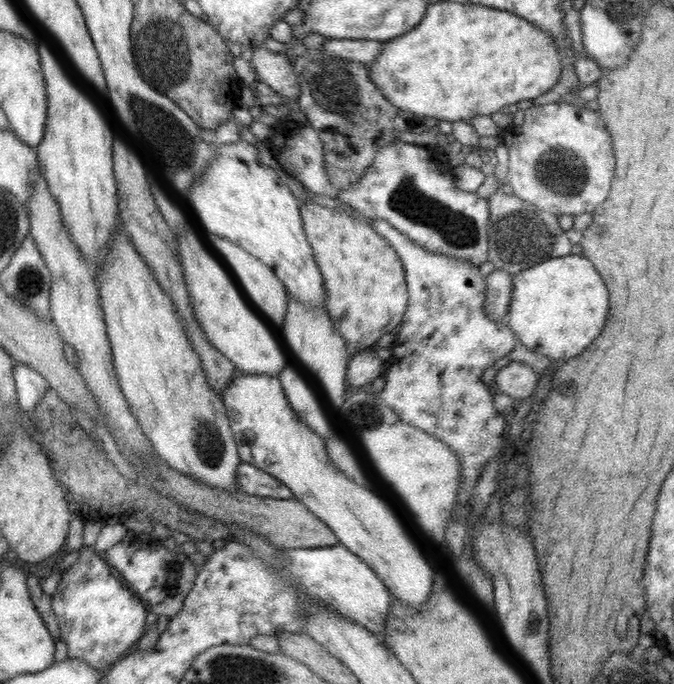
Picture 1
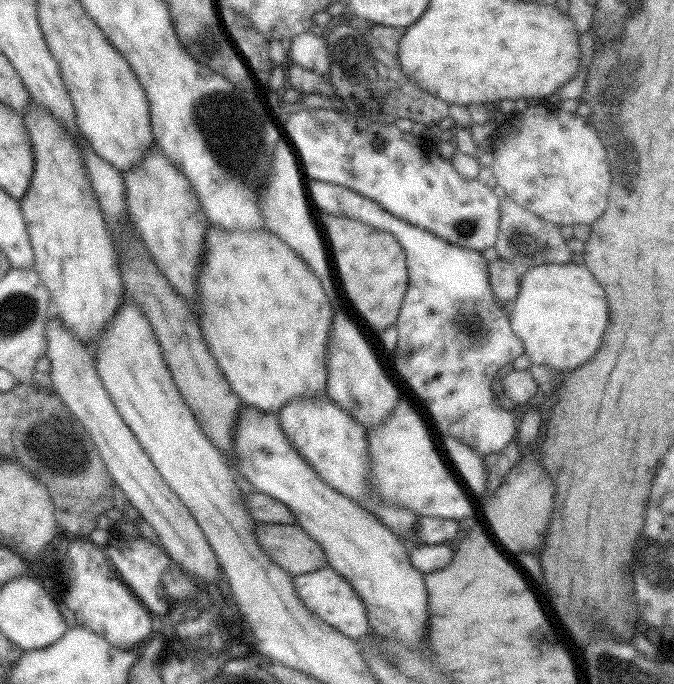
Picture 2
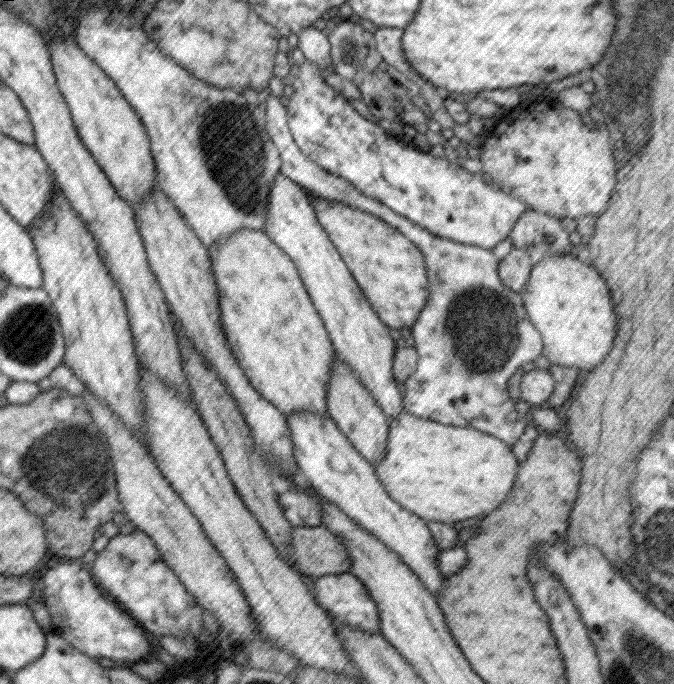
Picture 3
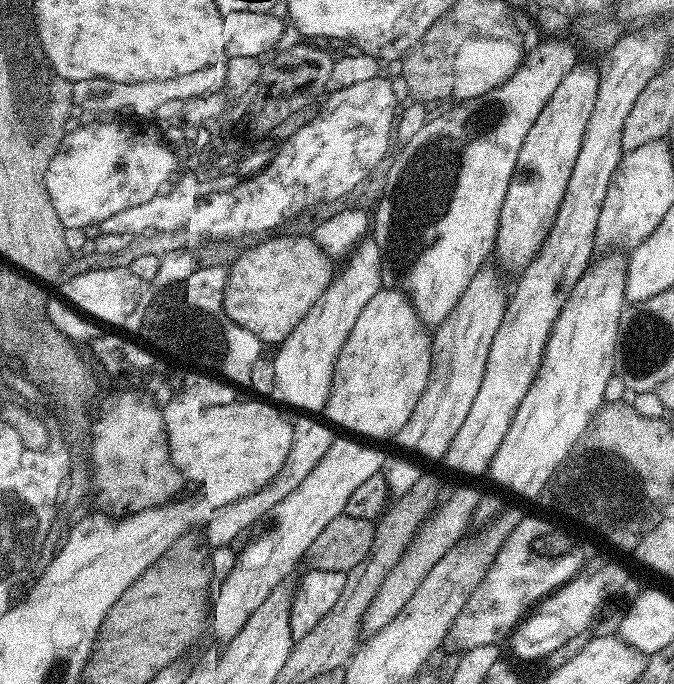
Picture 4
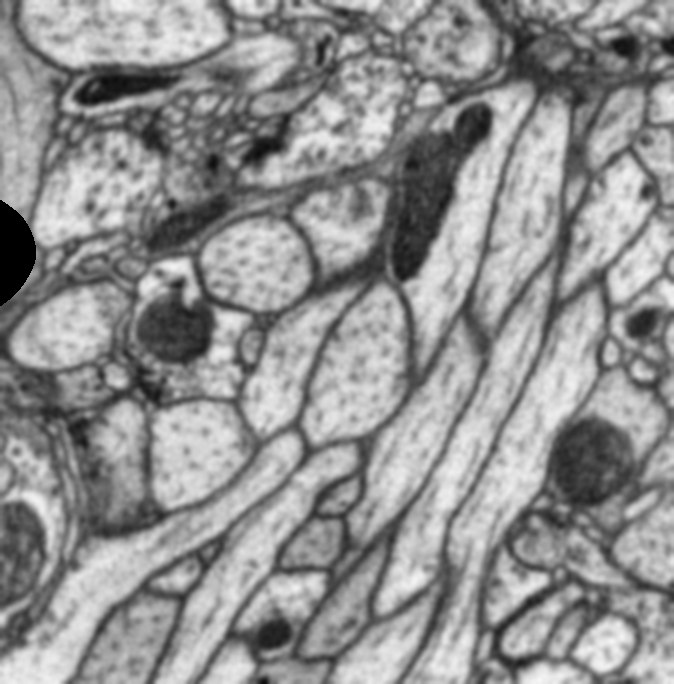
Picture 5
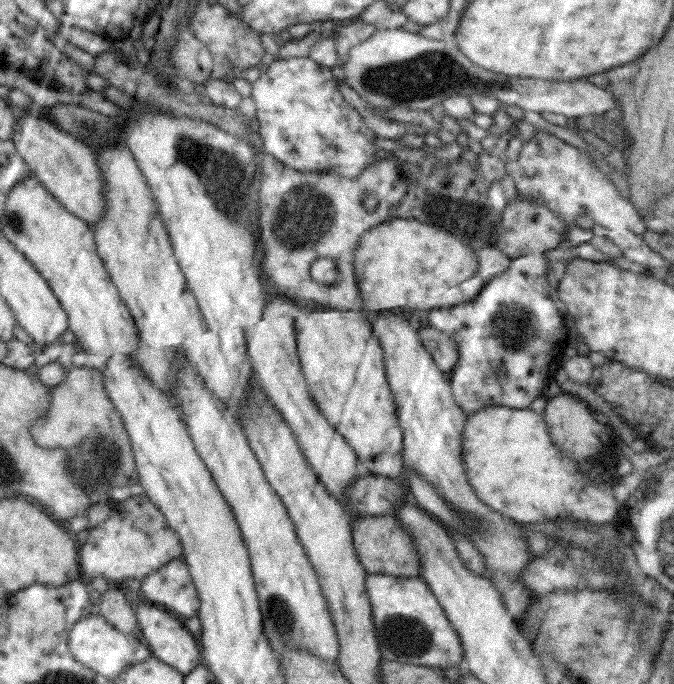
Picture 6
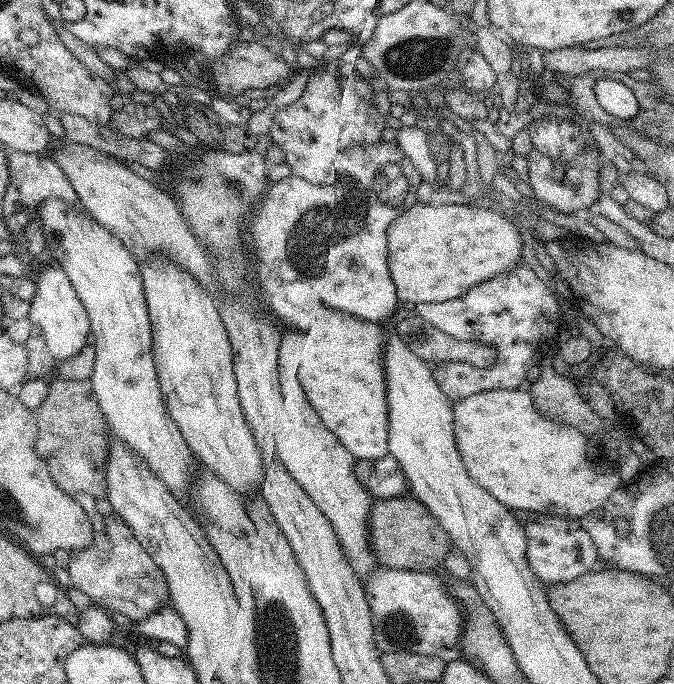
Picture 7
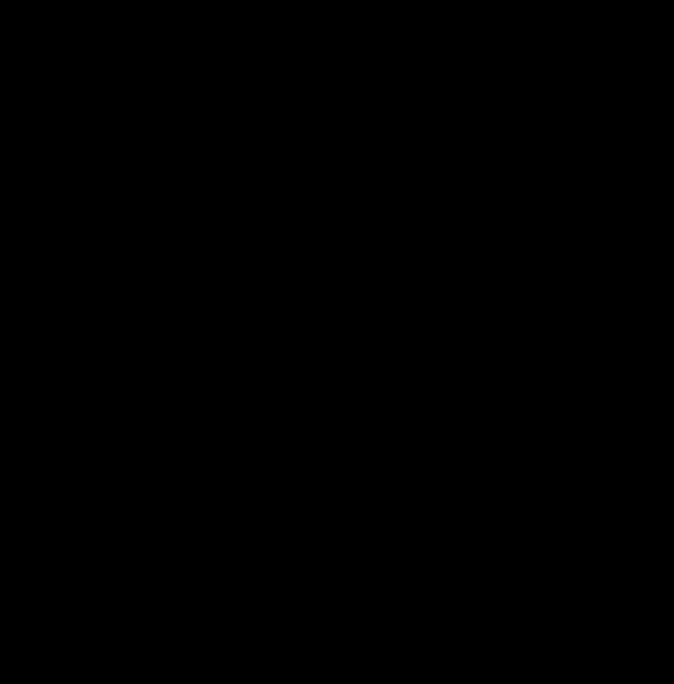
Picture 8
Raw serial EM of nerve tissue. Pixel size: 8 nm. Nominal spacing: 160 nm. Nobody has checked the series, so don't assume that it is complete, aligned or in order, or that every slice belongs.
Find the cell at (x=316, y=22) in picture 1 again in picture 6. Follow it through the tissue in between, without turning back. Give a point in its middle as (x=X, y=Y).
(x=424, y=8)

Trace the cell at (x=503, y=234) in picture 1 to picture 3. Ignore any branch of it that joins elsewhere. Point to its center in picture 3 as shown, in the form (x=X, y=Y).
(x=542, y=236)

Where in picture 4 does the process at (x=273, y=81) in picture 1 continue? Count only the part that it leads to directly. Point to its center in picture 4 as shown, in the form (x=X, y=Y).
(x=348, y=71)

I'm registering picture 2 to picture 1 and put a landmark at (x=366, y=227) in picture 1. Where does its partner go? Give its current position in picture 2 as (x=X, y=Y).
(x=357, y=214)

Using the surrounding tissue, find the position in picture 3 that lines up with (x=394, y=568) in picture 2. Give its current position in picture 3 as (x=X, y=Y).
(x=396, y=571)

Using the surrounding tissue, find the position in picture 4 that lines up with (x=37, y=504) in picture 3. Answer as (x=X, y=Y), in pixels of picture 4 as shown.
(x=628, y=531)

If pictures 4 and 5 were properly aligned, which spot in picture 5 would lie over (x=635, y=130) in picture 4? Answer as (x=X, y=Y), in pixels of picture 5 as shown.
(x=620, y=124)

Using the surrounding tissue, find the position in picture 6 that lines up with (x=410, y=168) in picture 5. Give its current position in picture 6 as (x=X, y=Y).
(x=250, y=174)

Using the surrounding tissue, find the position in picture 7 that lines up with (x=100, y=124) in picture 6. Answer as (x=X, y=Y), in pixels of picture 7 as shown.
(x=116, y=133)

